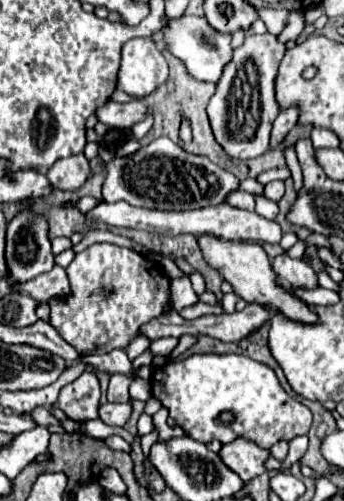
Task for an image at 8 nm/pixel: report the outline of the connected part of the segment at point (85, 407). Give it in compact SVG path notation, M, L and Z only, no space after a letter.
M85 371L73 383L61 389L57 405L69 419L83 423L89 419L97 419L99 395L101 395L101 389L95 373Z

